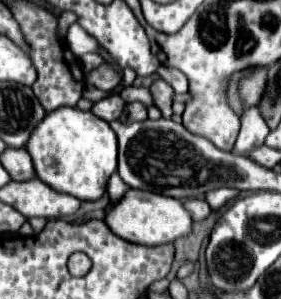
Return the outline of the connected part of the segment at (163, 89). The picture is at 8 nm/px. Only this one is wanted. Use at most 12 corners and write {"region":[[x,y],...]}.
{"region":[[157,79],[151,85],[155,105],[163,117],[171,117],[173,89],[167,81]]}

